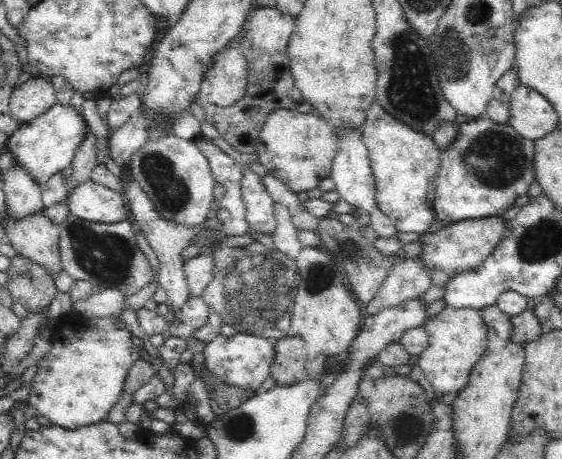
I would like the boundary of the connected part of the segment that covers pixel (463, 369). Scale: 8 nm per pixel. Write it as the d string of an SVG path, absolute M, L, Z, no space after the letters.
M444 308L437 317L427 319L422 325L427 333L428 346L417 357L417 367L431 383L439 395L444 393L458 394L469 381L471 371L484 354L488 344L487 326L481 318L481 311L475 308Z

